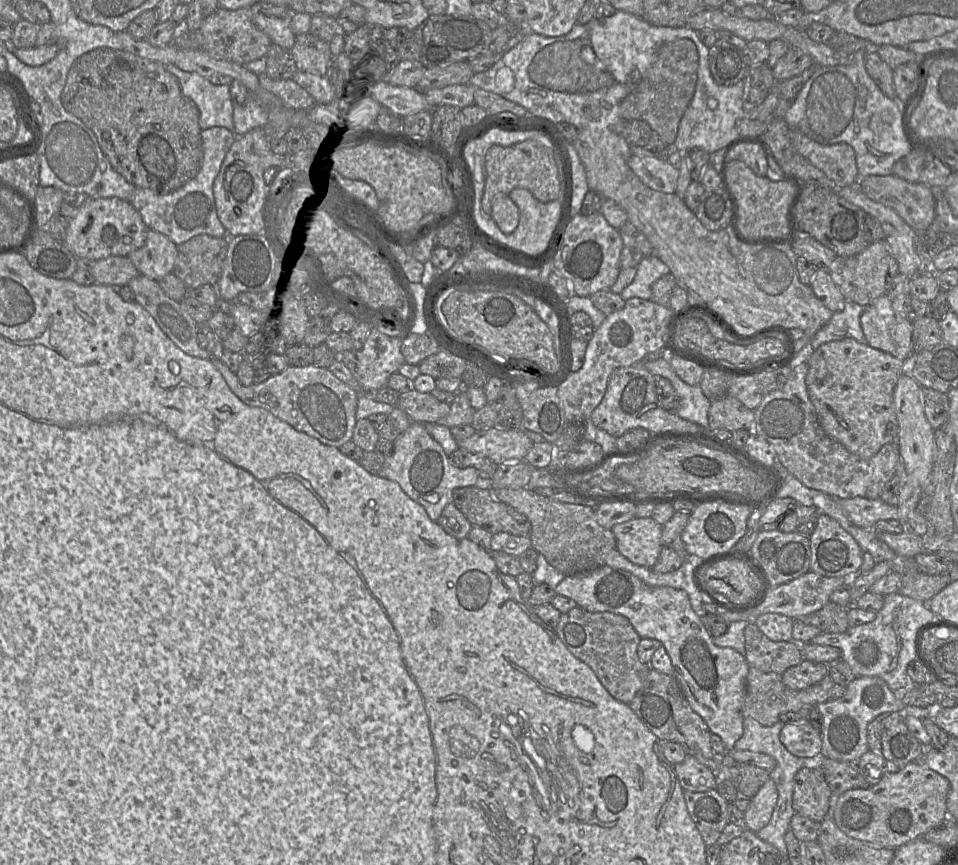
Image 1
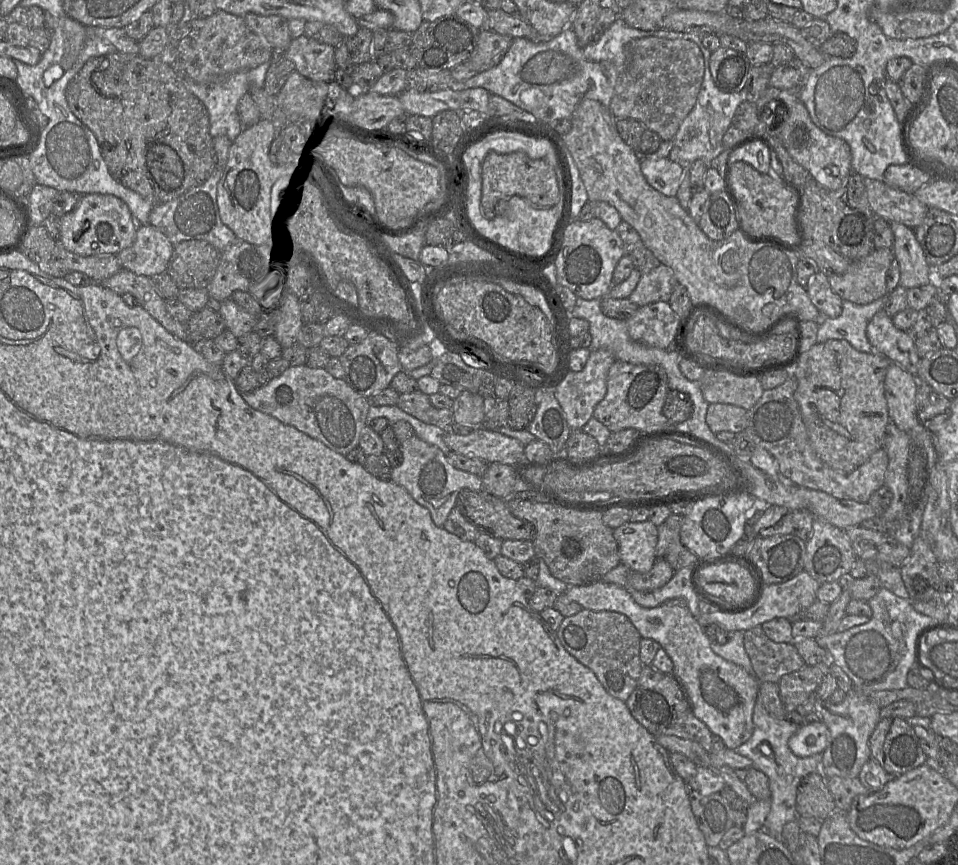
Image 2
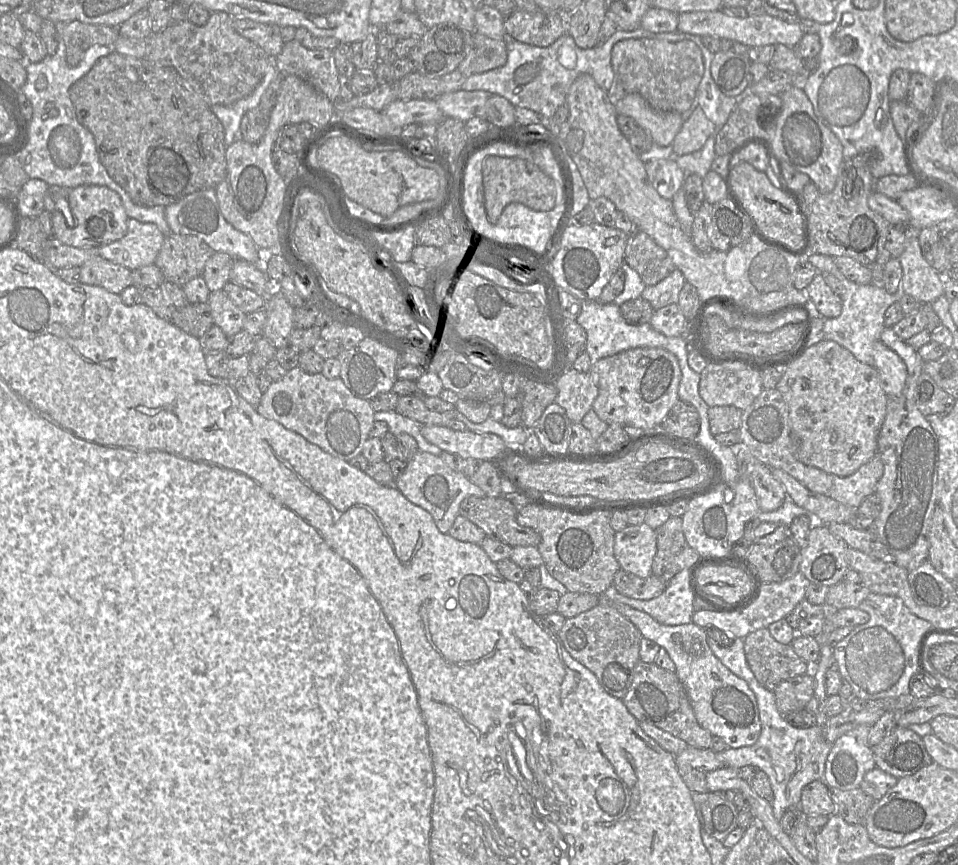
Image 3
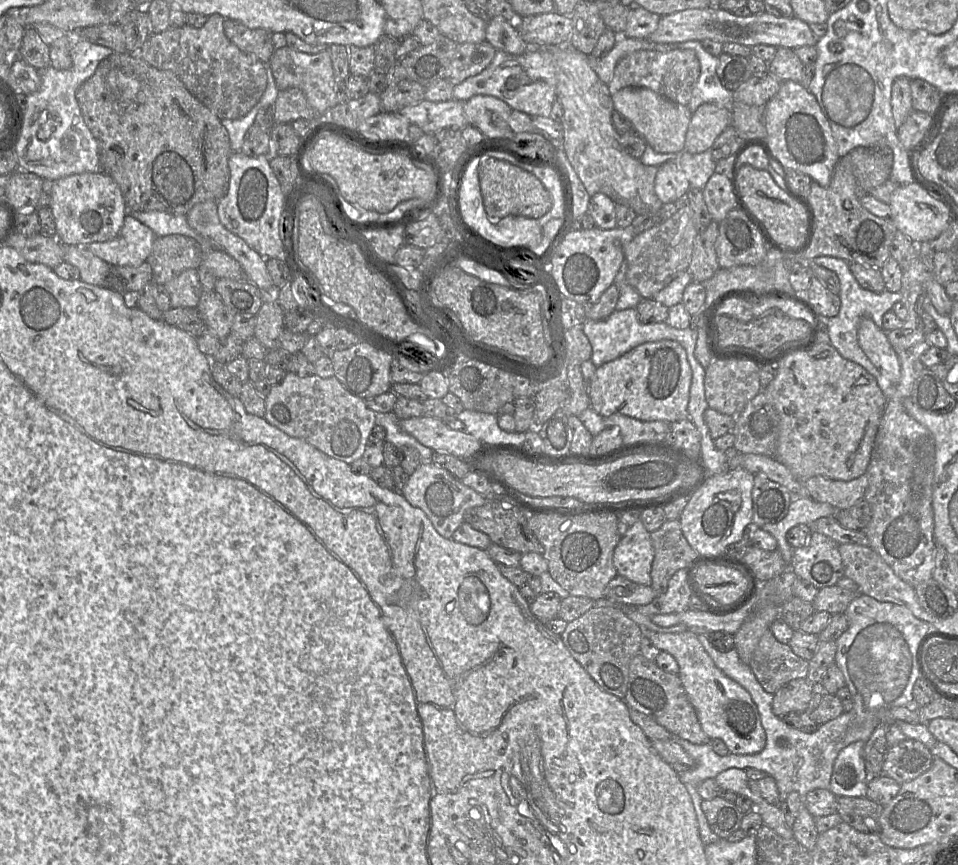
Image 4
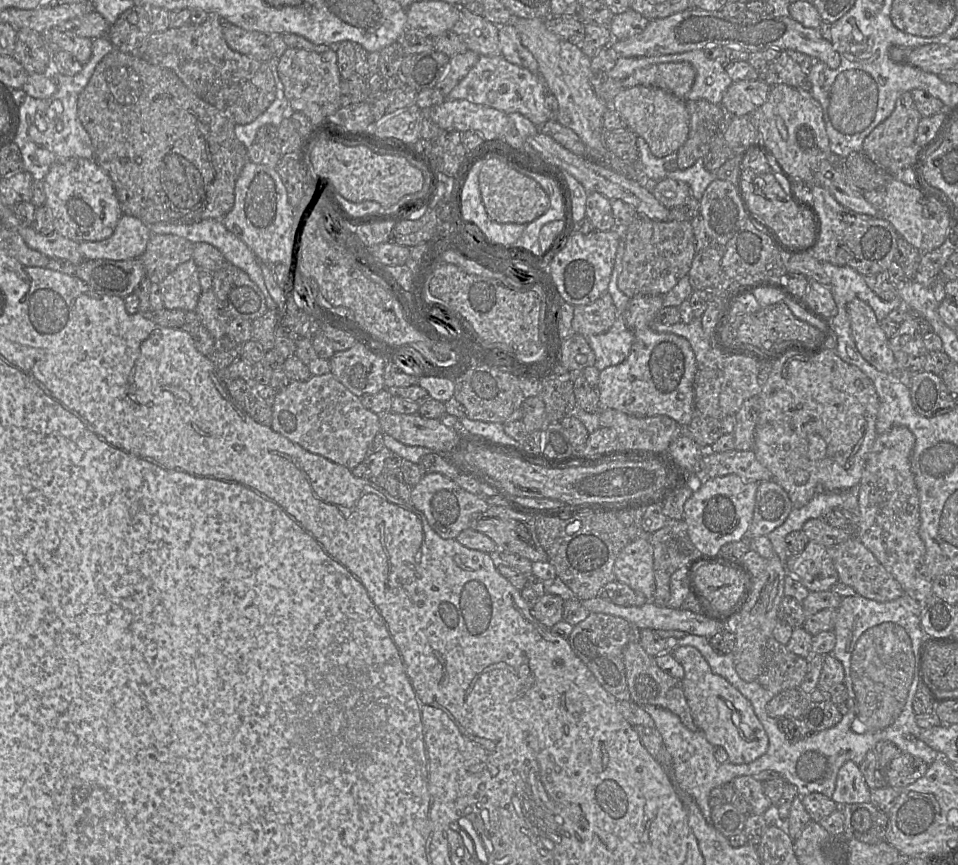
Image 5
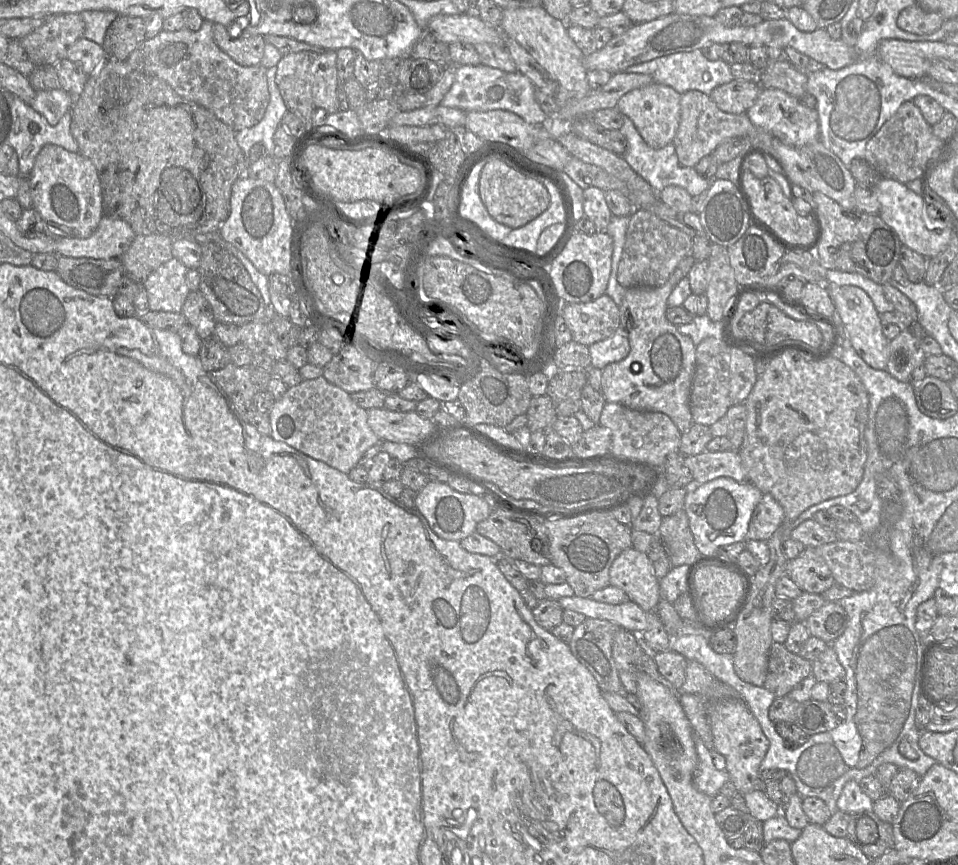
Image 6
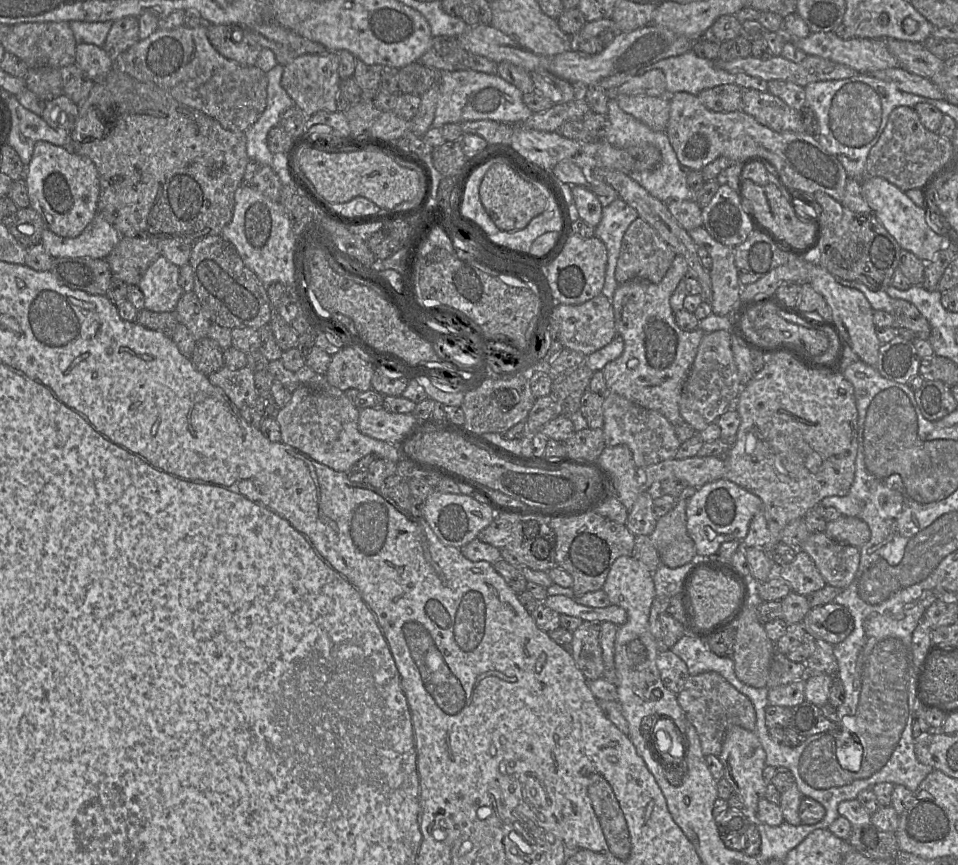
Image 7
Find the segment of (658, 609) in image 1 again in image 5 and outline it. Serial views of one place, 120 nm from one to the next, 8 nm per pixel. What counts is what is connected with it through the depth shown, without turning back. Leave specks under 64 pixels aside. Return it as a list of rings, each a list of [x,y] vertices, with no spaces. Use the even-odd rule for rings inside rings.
[[[677,646],[672,649],[672,654],[673,654],[674,658],[682,665],[682,667],[684,669],[684,677],[682,679],[683,691],[684,691],[685,697],[687,699],[687,702],[689,704],[689,707],[691,709],[694,721],[698,727],[698,730],[703,733],[703,735],[706,737],[706,739],[713,746],[724,748],[728,754],[729,762],[734,763],[734,764],[747,764],[747,763],[753,762],[754,760],[758,759],[763,754],[765,754],[767,752],[768,746],[769,746],[768,735],[767,735],[763,725],[761,724],[760,720],[758,719],[751,702],[736,687],[734,687],[729,681],[727,681],[722,676],[714,673],[711,670],[706,659],[699,652],[699,650],[696,649],[695,647],[693,647],[693,646]]]

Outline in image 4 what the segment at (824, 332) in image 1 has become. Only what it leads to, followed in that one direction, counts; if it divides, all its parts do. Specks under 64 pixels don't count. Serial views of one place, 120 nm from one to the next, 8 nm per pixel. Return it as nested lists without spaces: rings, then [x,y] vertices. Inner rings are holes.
[[[819,256],[814,258],[812,261],[814,264],[822,266],[836,273],[840,281],[840,292],[838,294],[841,301],[840,311],[835,317],[822,317],[822,322],[827,326],[830,343],[843,358],[861,365],[873,377],[875,377],[879,388],[886,396],[886,398],[889,399],[895,393],[896,385],[892,384],[889,380],[881,375],[880,371],[871,363],[871,361],[861,349],[858,342],[858,327],[863,317],[869,317],[875,322],[878,327],[882,328],[884,314],[888,311],[893,310],[893,306],[898,301],[906,297],[906,292],[889,292],[885,290],[880,293],[875,293],[862,288],[852,274],[849,263],[839,258]]]

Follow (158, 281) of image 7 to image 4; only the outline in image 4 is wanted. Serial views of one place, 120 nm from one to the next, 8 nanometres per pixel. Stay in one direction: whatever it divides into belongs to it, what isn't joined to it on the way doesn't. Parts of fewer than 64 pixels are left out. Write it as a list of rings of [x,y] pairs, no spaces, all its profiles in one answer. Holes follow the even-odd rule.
[[[188,269],[164,284],[171,307],[197,308],[204,292],[196,269]]]

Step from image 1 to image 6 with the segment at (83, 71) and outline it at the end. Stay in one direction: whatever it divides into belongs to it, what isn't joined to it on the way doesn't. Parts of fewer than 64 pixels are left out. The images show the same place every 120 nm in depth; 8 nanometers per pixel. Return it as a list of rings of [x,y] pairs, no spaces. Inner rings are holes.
[[[107,59],[91,74],[82,93],[75,97],[72,107],[71,134],[76,140],[79,153],[96,167],[101,184],[103,216],[127,222],[136,235],[160,235],[170,239],[194,239],[204,234],[217,234],[230,216],[230,199],[233,185],[248,170],[246,156],[236,140],[236,132],[204,106],[177,94],[165,81],[132,68],[126,61]]]

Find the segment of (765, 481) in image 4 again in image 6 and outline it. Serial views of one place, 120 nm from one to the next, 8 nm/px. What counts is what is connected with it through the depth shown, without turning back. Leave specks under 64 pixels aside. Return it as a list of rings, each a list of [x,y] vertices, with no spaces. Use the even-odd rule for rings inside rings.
[[[763,493],[750,520],[747,539],[767,541],[784,522],[782,506],[772,495]]]

